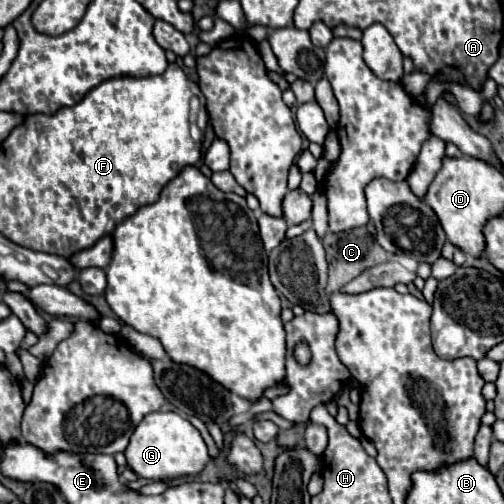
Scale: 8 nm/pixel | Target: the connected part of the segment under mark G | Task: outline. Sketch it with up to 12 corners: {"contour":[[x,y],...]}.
{"contour":[[177,411],[135,427],[127,465],[145,479],[197,475],[207,445]]}

